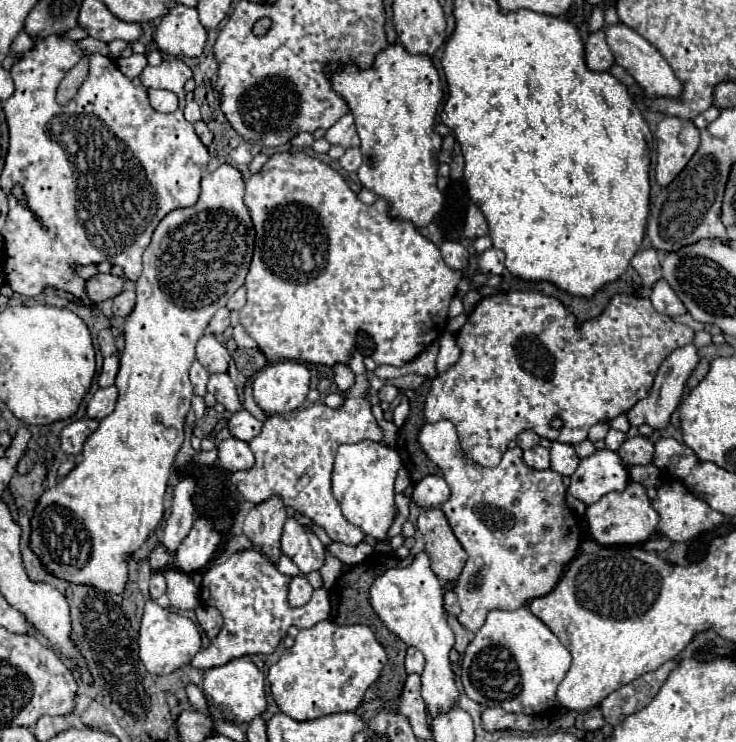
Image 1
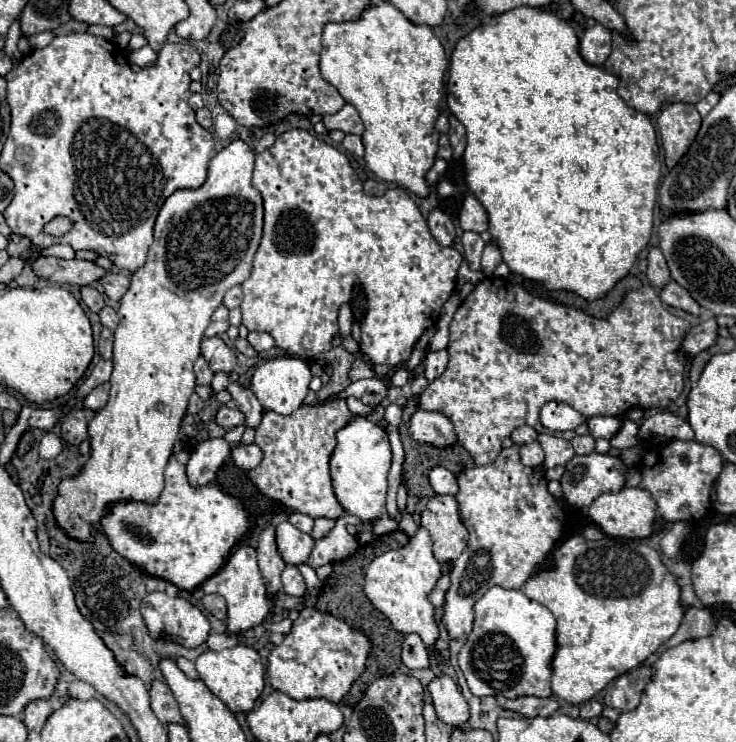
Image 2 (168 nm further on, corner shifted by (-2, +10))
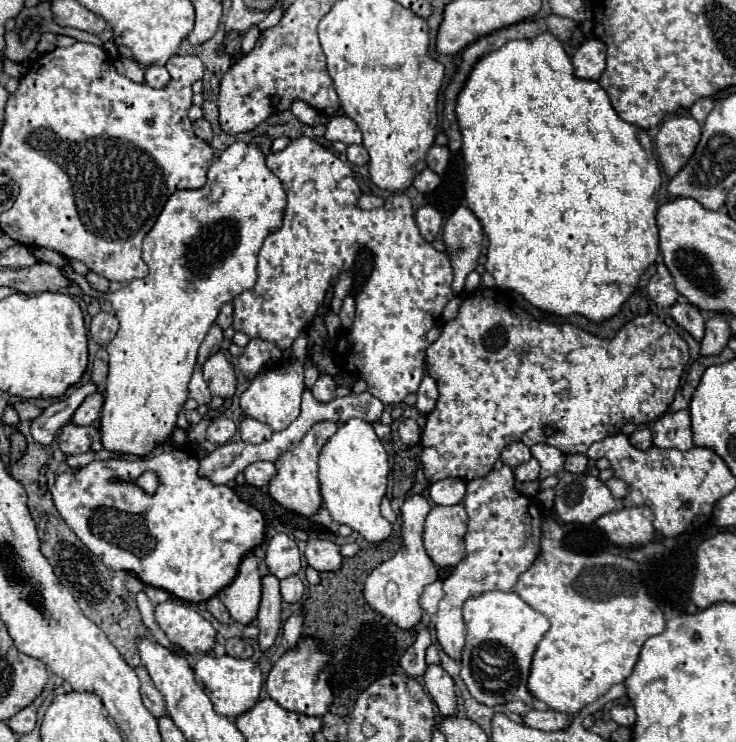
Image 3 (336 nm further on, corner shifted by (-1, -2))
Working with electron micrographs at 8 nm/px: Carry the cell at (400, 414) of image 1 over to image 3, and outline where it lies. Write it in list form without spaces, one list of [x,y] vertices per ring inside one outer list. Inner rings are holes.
[[[459,206],[451,214],[451,218],[443,228],[443,242],[447,246],[447,254],[455,270],[455,280],[453,280],[455,298],[443,310],[443,320],[449,322],[457,316],[457,310],[461,306],[459,294],[463,292],[467,274],[473,272],[479,264],[481,244],[483,244],[483,226],[467,206]]]

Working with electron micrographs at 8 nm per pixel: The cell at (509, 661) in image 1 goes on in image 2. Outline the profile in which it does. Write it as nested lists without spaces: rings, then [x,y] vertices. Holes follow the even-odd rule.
[[[492,586],[474,604],[474,630],[458,654],[460,670],[474,696],[552,696],[550,662],[556,652],[556,620],[552,612],[520,590]]]

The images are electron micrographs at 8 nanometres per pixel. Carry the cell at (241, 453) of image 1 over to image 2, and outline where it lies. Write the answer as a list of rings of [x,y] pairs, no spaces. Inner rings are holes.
[[[248,444],[248,446],[234,446],[232,448],[232,458],[234,458],[234,464],[238,468],[252,470],[252,468],[256,468],[260,464],[264,454],[256,444]]]

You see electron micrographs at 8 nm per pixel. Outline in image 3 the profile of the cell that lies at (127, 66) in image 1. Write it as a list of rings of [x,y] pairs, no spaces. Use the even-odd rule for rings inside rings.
[[[147,66],[145,68],[145,84],[151,88],[163,88],[169,80],[169,72],[165,70],[165,66]]]

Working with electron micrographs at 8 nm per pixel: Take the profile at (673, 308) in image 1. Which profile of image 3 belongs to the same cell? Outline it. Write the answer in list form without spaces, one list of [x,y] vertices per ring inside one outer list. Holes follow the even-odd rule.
[[[675,302],[671,306],[671,318],[685,328],[697,342],[703,338],[705,332],[705,316],[701,310],[691,306],[689,302]]]

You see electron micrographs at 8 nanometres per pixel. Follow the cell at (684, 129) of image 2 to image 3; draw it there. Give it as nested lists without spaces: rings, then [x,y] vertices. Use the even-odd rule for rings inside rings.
[[[673,116],[657,132],[655,146],[667,176],[675,176],[695,152],[701,138],[701,126],[691,116]]]

